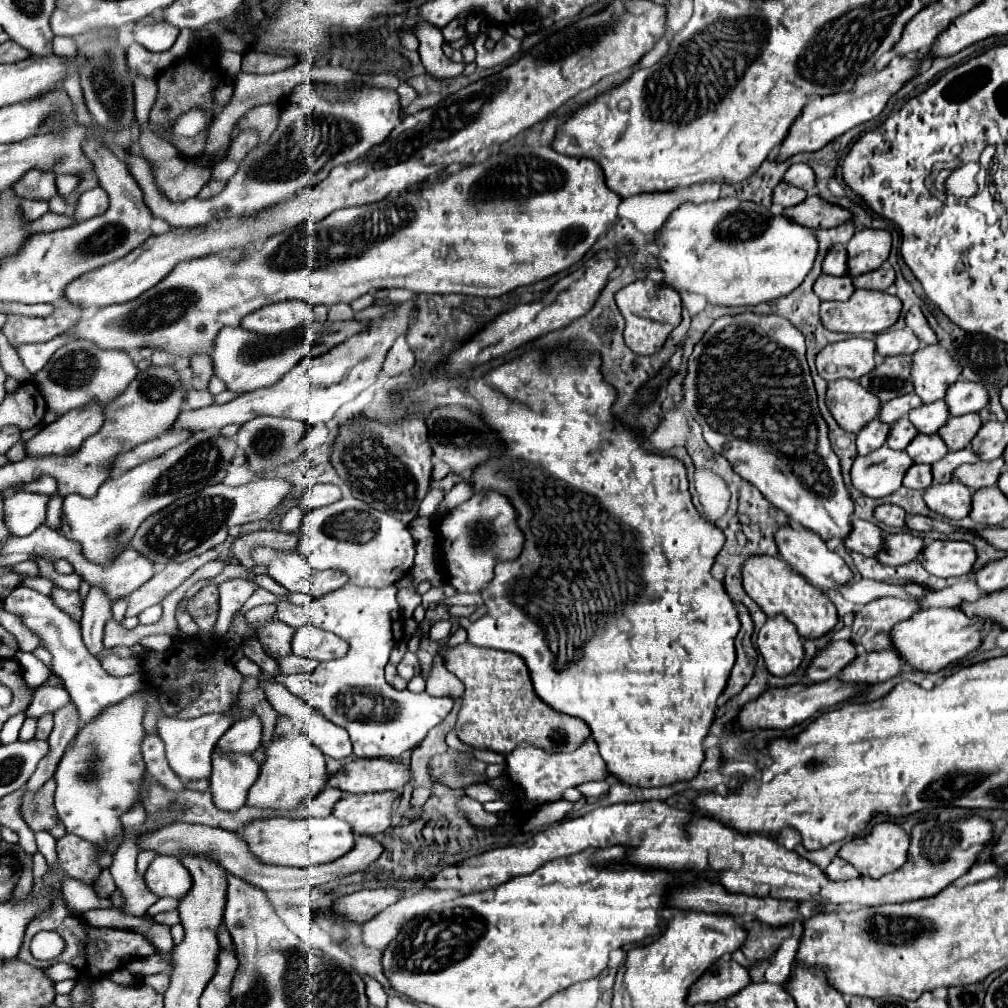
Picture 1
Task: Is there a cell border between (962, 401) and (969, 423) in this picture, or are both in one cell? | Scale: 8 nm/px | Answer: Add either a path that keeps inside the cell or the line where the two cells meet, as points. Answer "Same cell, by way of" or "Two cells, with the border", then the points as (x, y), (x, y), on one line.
Two cells, with the border (950, 415), (955, 417), (963, 416), (963, 414), (979, 413)

